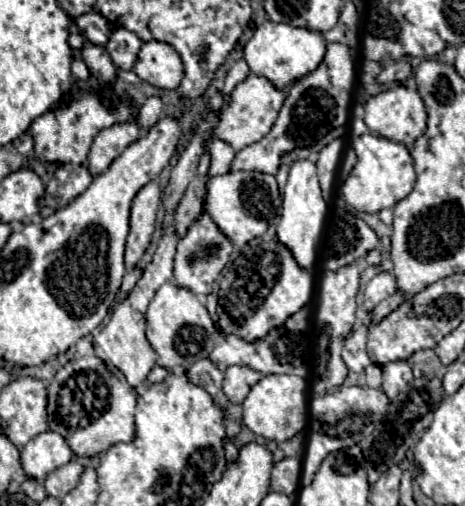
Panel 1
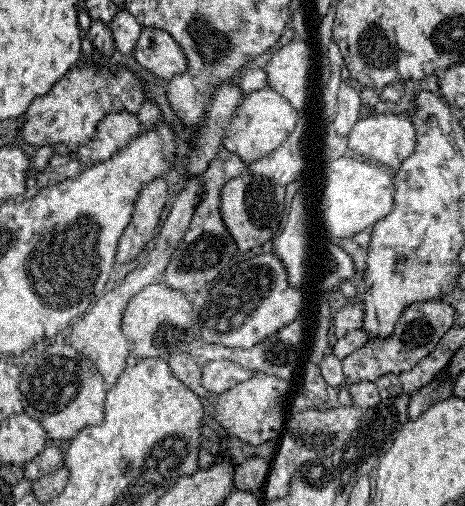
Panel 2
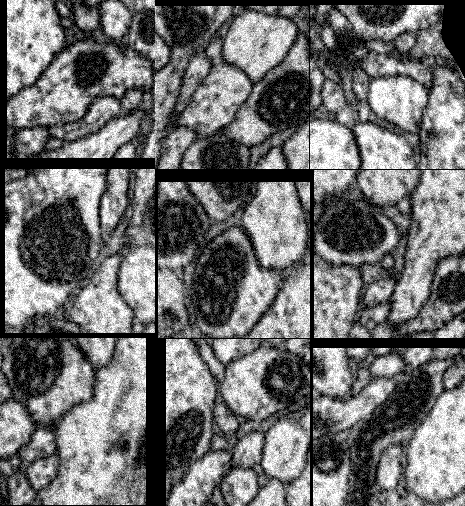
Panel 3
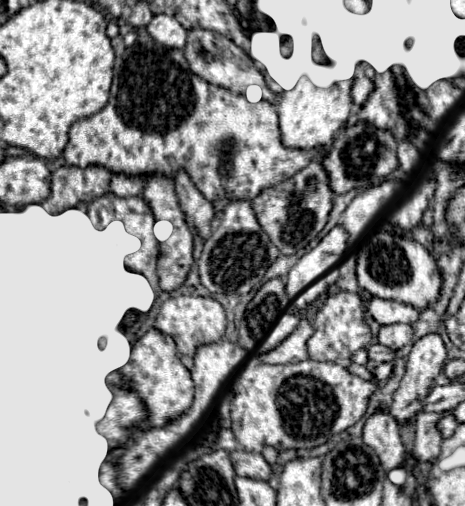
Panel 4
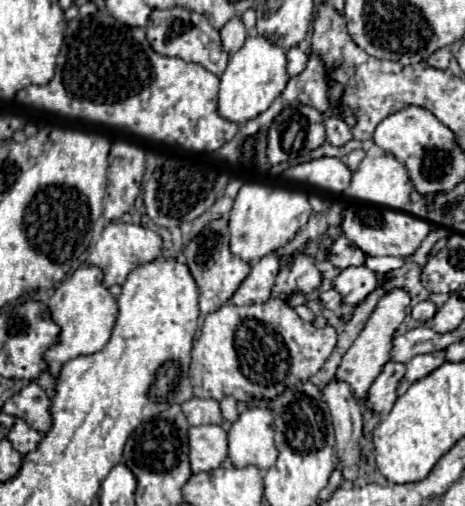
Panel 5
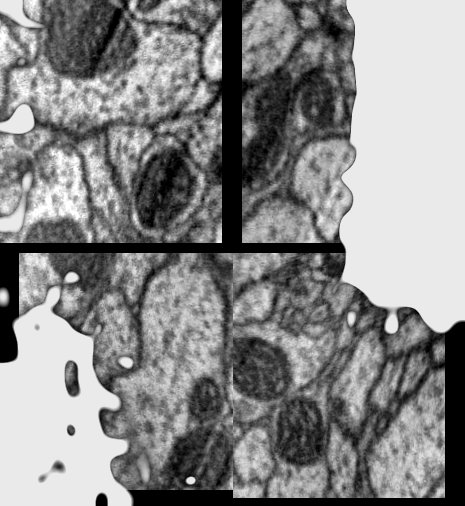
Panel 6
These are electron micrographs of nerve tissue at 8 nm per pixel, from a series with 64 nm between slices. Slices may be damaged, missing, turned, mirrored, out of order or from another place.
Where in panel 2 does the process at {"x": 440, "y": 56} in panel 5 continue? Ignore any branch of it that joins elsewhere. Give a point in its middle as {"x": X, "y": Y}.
{"x": 395, "y": 92}

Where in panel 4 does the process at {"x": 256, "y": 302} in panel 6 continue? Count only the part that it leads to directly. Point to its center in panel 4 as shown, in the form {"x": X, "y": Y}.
{"x": 295, "y": 350}

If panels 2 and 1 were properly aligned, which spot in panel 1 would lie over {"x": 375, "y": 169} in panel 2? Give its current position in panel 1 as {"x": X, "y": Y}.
{"x": 394, "y": 149}

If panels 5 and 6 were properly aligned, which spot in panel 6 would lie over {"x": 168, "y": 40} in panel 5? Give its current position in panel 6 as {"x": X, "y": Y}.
{"x": 144, "y": 4}

